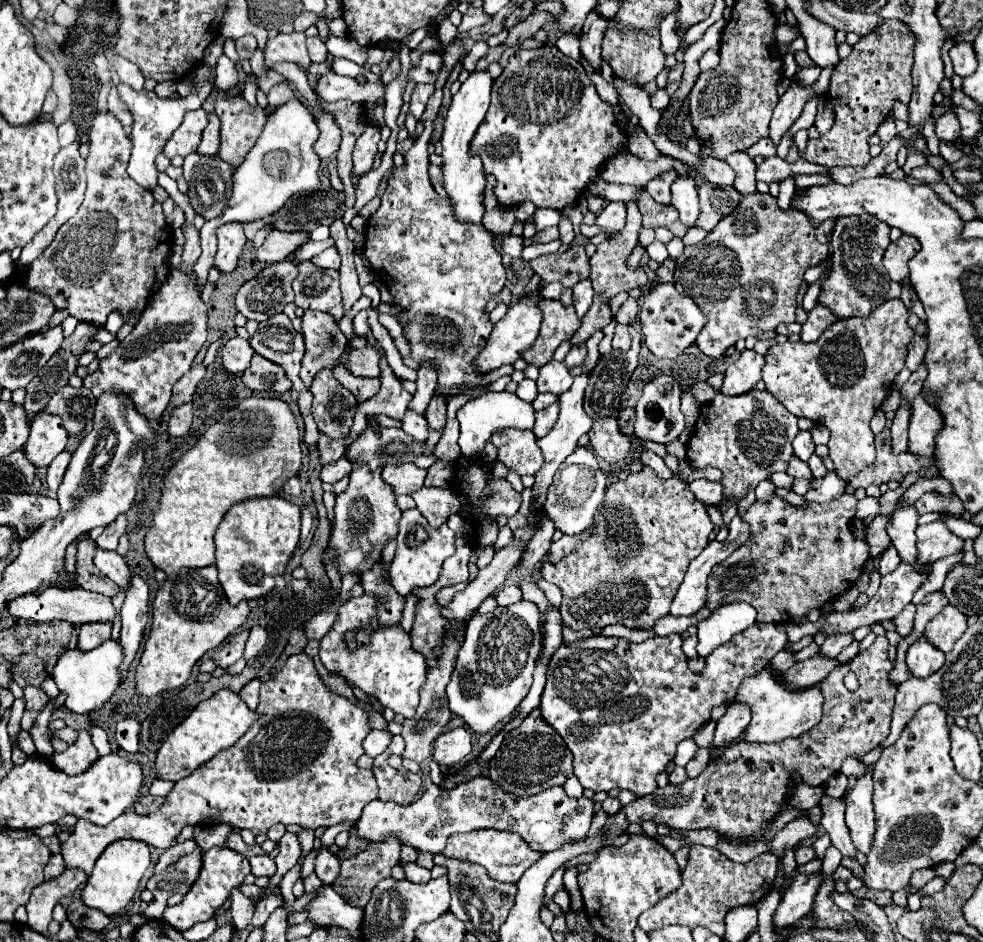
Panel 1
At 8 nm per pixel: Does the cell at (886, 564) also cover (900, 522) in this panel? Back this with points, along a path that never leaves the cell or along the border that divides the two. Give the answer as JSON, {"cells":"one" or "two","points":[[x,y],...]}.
{"cells":"two","points":[[893,545],[896,547],[896,550],[898,551],[898,554],[900,555],[902,562]]}

